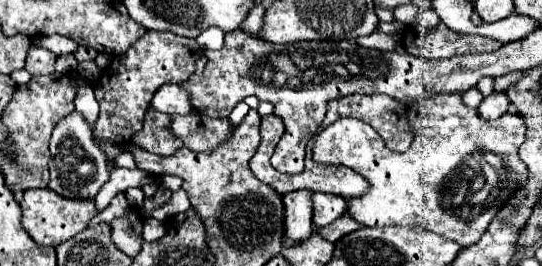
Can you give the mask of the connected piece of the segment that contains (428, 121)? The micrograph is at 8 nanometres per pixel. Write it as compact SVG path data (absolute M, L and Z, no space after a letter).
M462 92L434 94L414 102L408 108L408 120L416 136L412 146L402 154L390 152L378 132L356 118L340 118L318 134L314 144L316 162L348 166L360 172L370 184L364 198L348 202L348 214L354 220L364 226L424 226L426 230L458 242L460 246L470 246L480 240L498 210L526 182L526 168L518 156L524 142L524 118L506 112L496 120L484 120L478 116L478 110L464 104L462 96Z

